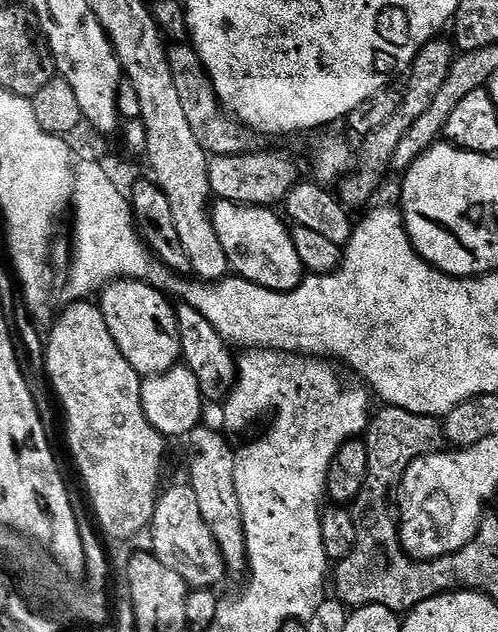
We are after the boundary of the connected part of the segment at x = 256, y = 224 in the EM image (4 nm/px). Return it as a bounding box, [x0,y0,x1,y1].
[211,200,307,292]

